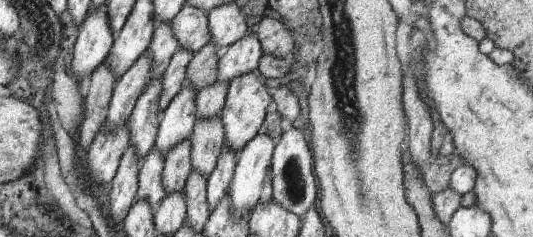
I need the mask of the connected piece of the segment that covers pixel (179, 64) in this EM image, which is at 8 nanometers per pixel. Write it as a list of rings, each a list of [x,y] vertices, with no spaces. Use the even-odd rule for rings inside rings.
[[[180,47],[180,50],[176,51],[172,59],[170,59],[170,63],[163,73],[162,78],[162,95],[160,95],[161,113],[168,107],[172,98],[186,83],[186,71],[188,71],[188,64],[192,56],[192,51]]]

